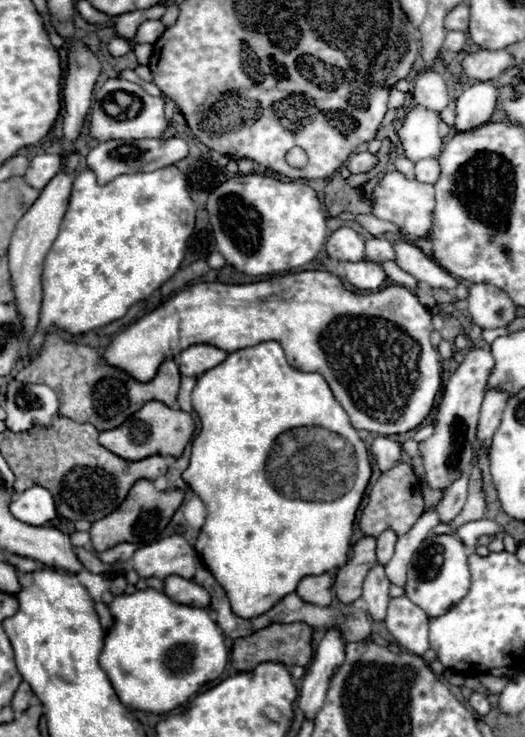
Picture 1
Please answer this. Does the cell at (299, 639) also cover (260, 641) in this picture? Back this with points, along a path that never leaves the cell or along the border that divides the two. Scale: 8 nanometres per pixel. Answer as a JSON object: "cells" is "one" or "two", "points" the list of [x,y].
{"cells":"one","points":[[280,635]]}

